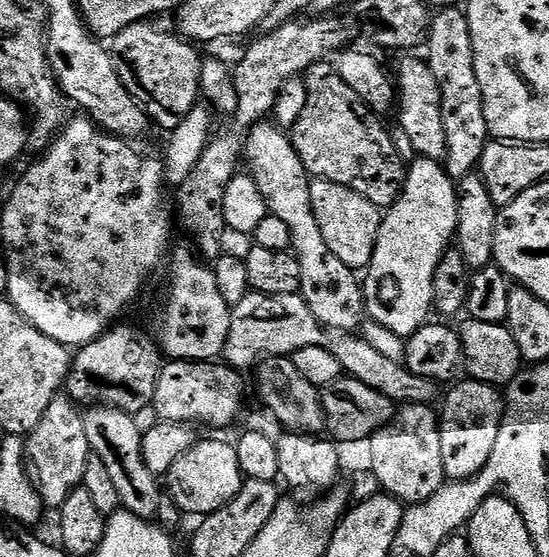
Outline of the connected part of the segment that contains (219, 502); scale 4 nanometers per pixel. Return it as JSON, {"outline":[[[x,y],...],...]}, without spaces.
{"outline":[[[196,440],[195,445],[177,463],[173,463],[171,472],[166,474],[165,481],[171,488],[171,497],[179,509],[187,513],[206,515],[215,513],[225,507],[241,491],[245,474],[239,462],[239,451],[234,444],[227,441]]]}

